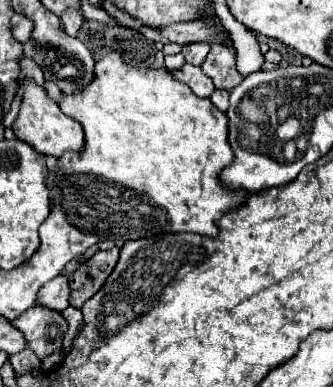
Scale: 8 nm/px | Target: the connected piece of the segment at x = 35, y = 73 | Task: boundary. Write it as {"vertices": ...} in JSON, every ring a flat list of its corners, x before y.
{"vertices":[[27,55,19,57,19,69,21,69,23,77,31,77,37,85,43,85,43,81,45,81,43,71,41,71,41,67,31,57,27,57]]}

